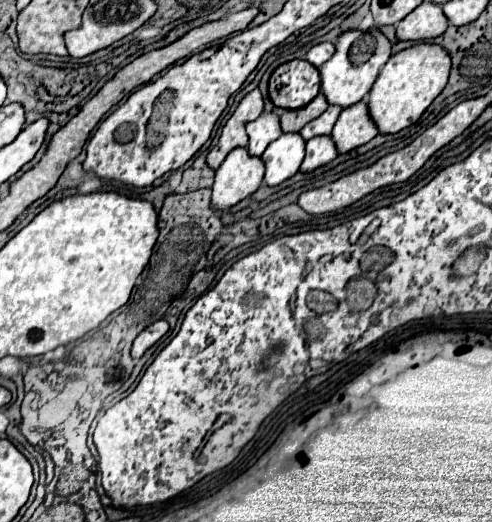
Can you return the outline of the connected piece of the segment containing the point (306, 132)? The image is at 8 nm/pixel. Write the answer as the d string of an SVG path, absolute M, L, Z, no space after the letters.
M336 104L328 106L328 108L326 108L326 112L324 112L324 114L320 114L318 118L314 118L312 122L308 122L308 124L300 130L300 134L304 136L304 140L308 140L308 138L312 138L312 136L332 132L332 128L334 128L334 124L336 124L336 120L338 120L340 112L342 112L342 108L340 108L340 106L336 106Z

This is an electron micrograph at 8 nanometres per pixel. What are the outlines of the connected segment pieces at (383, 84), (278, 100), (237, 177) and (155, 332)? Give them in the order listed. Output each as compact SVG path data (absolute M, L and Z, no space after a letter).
M430 40L416 42L414 46L396 52L384 64L378 80L374 82L368 94L368 110L378 130L384 134L394 134L414 124L432 104L432 100L444 90L444 86L448 84L450 70L452 70L452 56L444 46L434 44Z
M294 58L280 64L268 86L268 96L278 108L302 108L320 92L320 74L310 62Z
M246 146L234 148L228 158L216 170L216 182L212 186L212 204L218 210L226 210L236 202L254 194L264 178L262 156L252 156Z
M158 320L150 326L146 326L134 340L132 344L132 358L140 358L154 342L158 342L164 334L168 332L168 322L166 320Z

